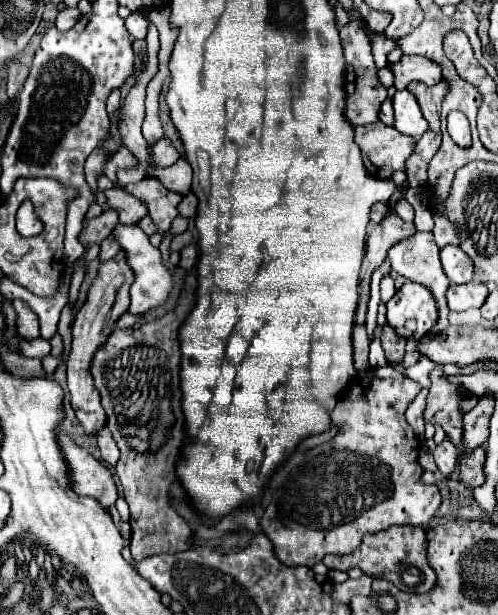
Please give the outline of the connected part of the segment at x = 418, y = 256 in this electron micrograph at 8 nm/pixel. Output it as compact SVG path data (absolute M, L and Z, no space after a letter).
M418 230L410 238L396 242L388 250L388 260L390 260L390 266L392 266L392 270L396 274L408 278L410 282L424 284L434 294L434 298L438 302L438 310L440 310L440 320L432 327L432 332L444 332L448 327L448 314L450 314L450 310L446 310L446 298L444 298L450 280L448 280L448 276L442 270L442 264L440 264L440 256L438 254L440 254L440 250L438 250L438 246L434 246L432 234L430 232L418 232Z

